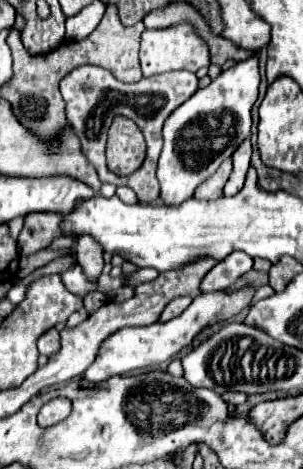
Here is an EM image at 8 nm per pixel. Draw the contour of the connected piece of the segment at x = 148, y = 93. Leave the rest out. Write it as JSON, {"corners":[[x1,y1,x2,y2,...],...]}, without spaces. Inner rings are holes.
{"corners":[[93,64,77,66,61,80,61,94,63,94,63,100,67,102,67,120,73,126,75,134,81,138,83,154,97,168,101,182,111,182,115,186,129,186,131,190,135,190,139,202,153,202,159,196,159,182,157,182,155,170,157,170,159,152,163,148,163,136,161,136,163,122,177,106,181,106,185,100,189,100,197,92,199,88,197,84,199,84,197,76,187,70,173,70,173,72,141,78,135,84,127,84,121,80,115,80,111,70,93,66],[115,116,131,118,139,126,147,142,145,162,131,176,117,176,105,164,107,132]]}

